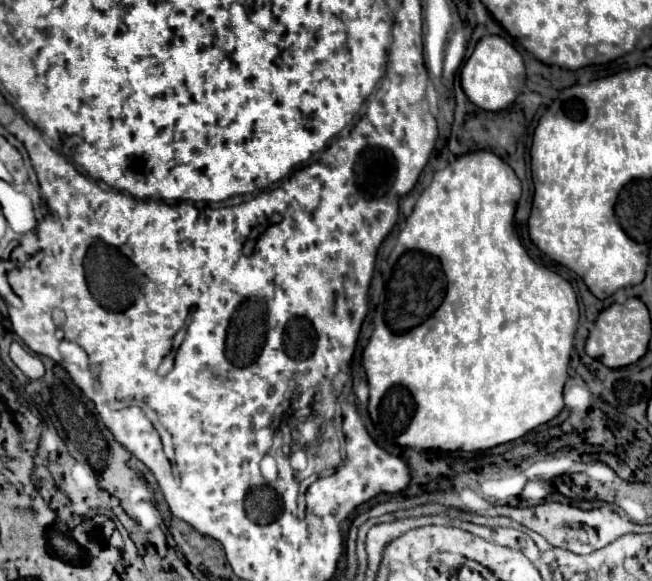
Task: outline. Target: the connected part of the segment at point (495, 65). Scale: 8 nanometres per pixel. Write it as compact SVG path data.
M483 36L473 54L469 56L469 60L463 64L461 70L461 86L467 94L467 98L489 112L499 112L505 110L521 92L525 84L525 66L523 66L523 58L521 54L501 36Z

